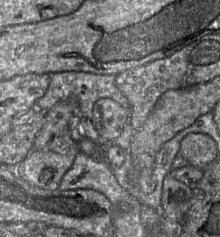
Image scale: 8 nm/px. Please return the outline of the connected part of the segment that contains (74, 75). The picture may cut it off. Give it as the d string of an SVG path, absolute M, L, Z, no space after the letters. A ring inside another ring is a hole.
M82 71L51 73L48 89L36 102L35 108L46 112L57 102L70 96L78 99L79 115L88 120L92 119L94 104L101 98L110 98L129 108L127 98L116 86L115 76Z

